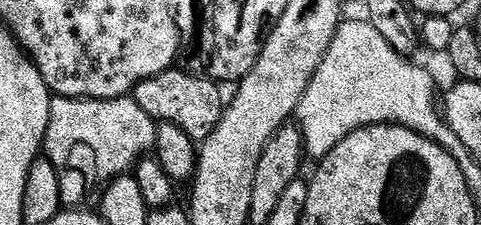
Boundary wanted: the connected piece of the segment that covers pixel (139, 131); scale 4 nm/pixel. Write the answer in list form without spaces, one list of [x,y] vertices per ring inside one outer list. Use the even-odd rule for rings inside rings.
[[[135,96],[117,97],[115,101],[90,101],[70,97],[56,97],[50,111],[50,123],[44,136],[43,152],[60,176],[60,191],[65,198],[72,197],[84,181],[92,185],[95,181],[107,183],[113,177],[127,174],[145,156],[156,148],[157,122],[152,120],[142,107],[138,107]]]

